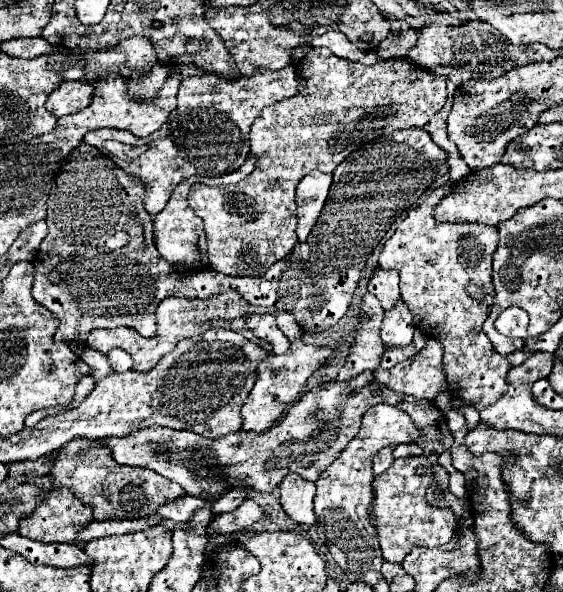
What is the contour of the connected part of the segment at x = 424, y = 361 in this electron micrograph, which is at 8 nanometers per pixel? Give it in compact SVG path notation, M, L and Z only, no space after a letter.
M429 338L427 346L415 358L405 360L391 370L377 368L375 380L395 392L433 400L445 386L441 360L443 360L443 346L437 340Z

